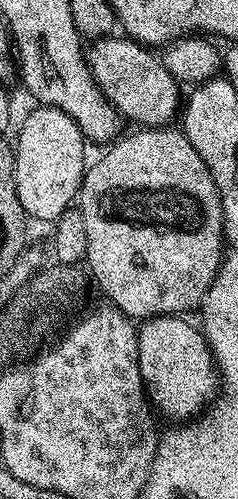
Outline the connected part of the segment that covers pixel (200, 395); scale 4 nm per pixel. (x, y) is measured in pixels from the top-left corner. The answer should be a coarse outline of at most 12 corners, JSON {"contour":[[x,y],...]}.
{"contour":[[150,317],[136,334],[153,410],[172,423],[218,393],[218,370],[197,326]]}

